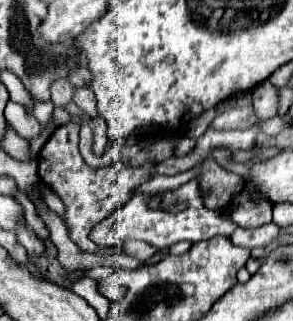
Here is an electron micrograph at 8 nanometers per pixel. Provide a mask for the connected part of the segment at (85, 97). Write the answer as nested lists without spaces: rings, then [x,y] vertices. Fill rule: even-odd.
[[[83,87],[76,90],[74,101],[90,118],[98,116],[97,101],[91,89]]]

